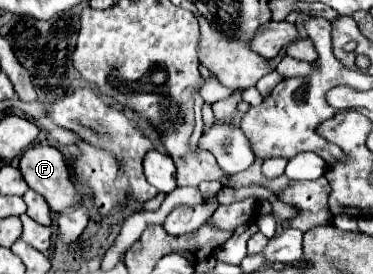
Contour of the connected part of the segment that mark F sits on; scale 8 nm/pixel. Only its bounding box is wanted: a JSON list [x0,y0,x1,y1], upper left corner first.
[20,145,78,213]

